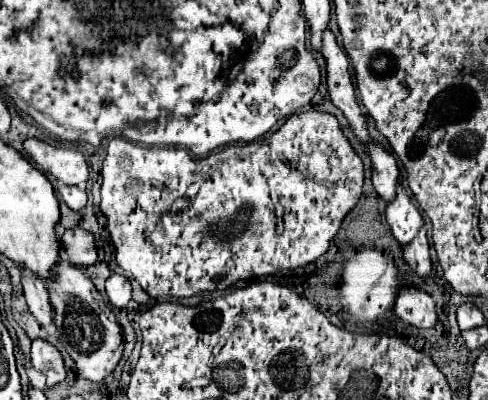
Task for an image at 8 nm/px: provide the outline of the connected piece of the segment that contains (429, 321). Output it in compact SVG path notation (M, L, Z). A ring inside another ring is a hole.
M400 285L394 303L394 317L418 329L434 327L438 319L432 297L416 285Z

